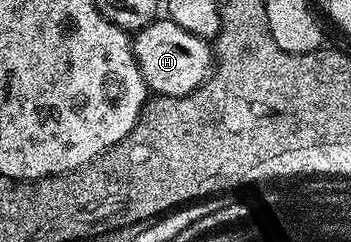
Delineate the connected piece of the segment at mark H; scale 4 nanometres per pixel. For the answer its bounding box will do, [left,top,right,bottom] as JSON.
[131,18,213,96]

